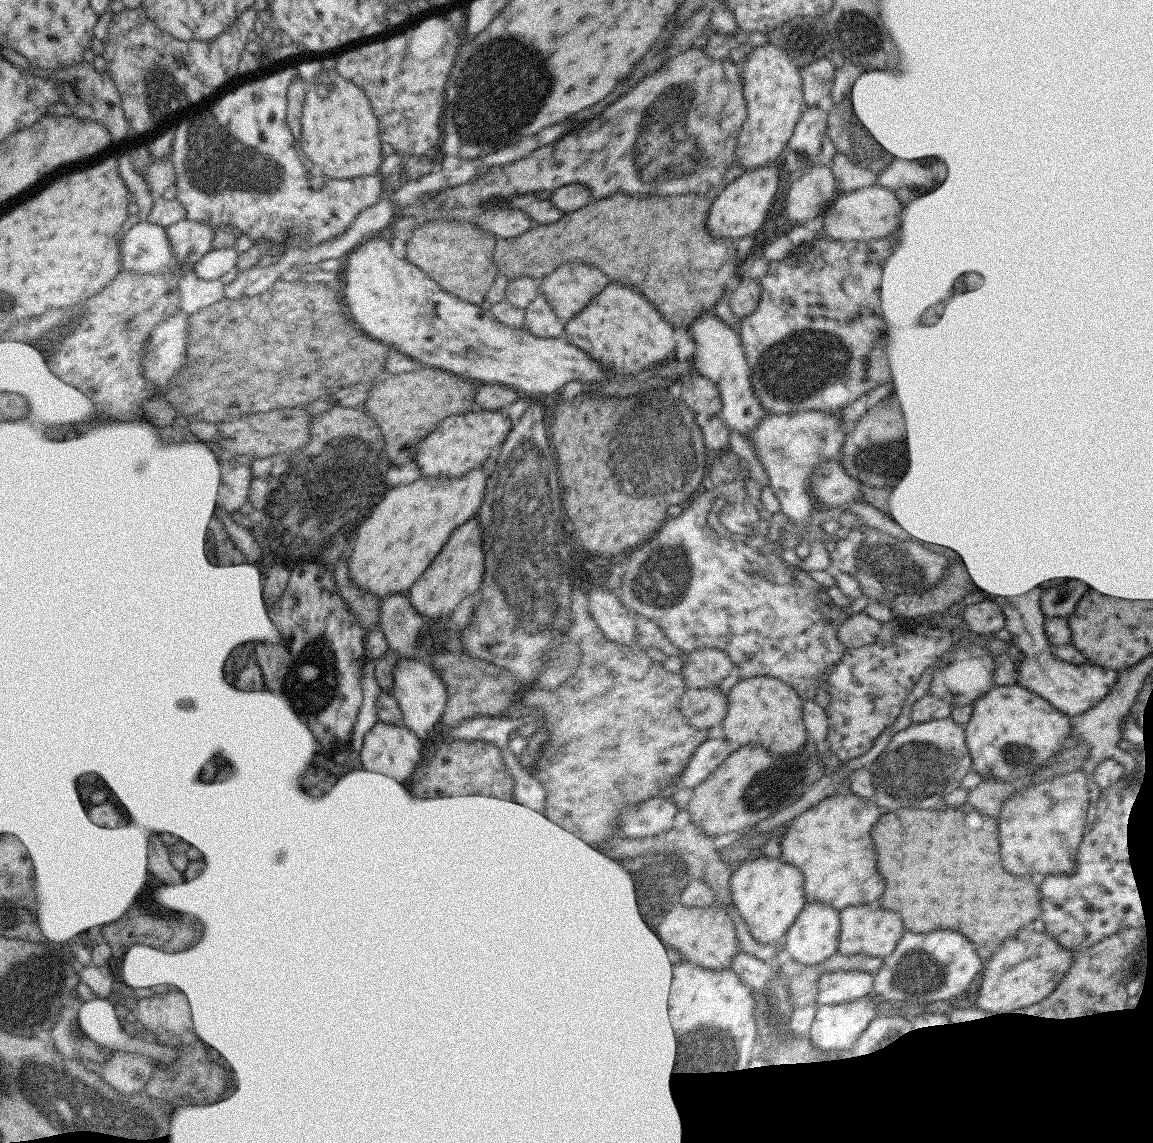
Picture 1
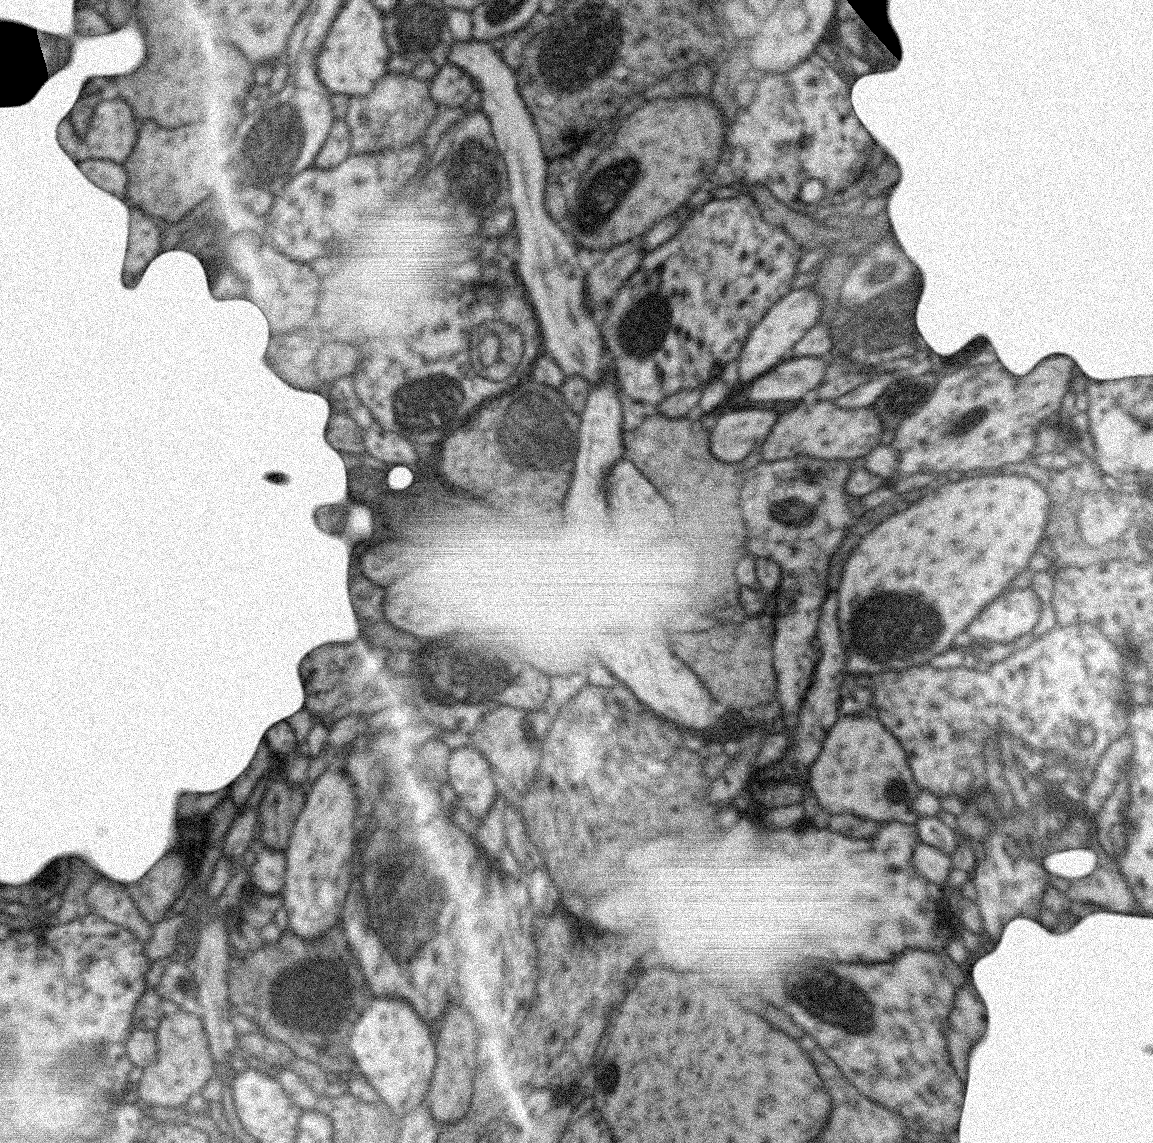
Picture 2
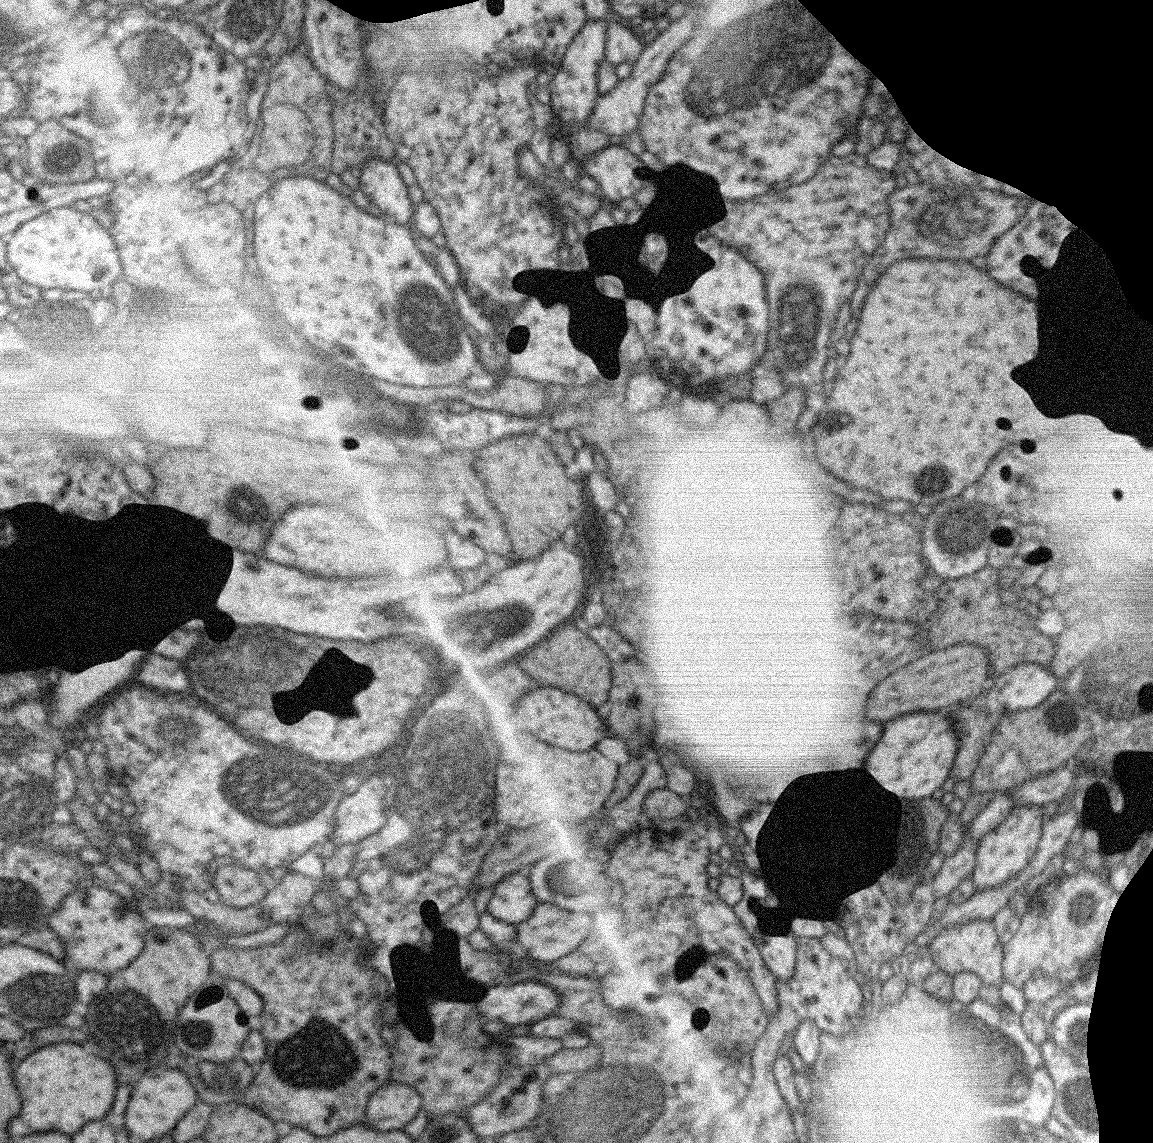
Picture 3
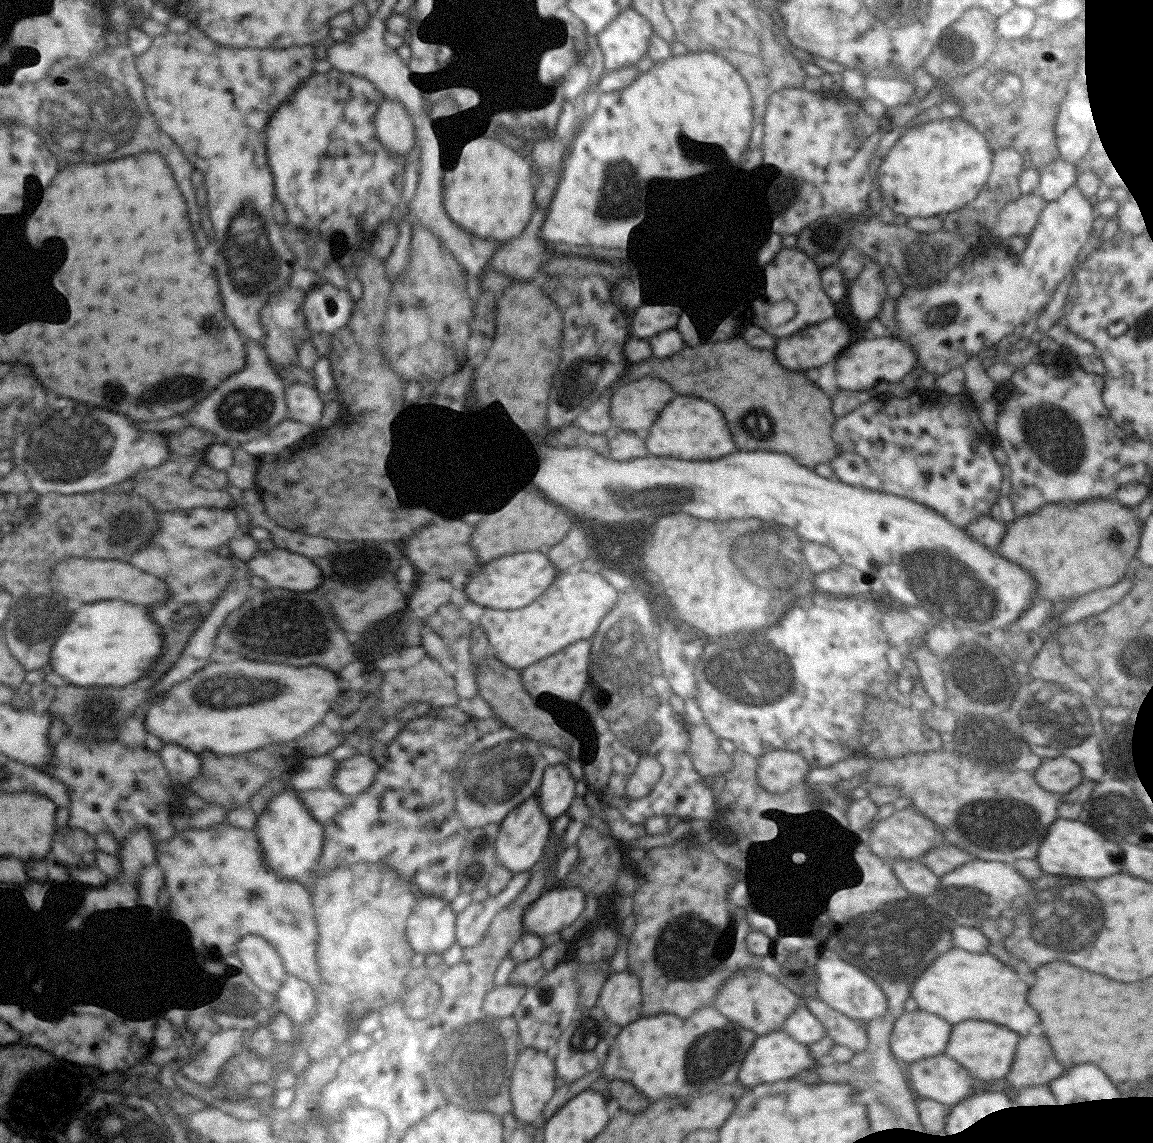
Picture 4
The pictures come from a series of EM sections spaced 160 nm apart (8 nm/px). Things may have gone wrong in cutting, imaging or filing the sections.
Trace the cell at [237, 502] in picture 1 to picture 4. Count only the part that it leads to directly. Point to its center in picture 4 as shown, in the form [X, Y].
[291, 571]

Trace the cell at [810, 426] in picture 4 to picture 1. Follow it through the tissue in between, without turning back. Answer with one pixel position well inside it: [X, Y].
[660, 246]

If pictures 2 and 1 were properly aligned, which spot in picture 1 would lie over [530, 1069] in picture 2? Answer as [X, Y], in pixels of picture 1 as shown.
[17, 405]

